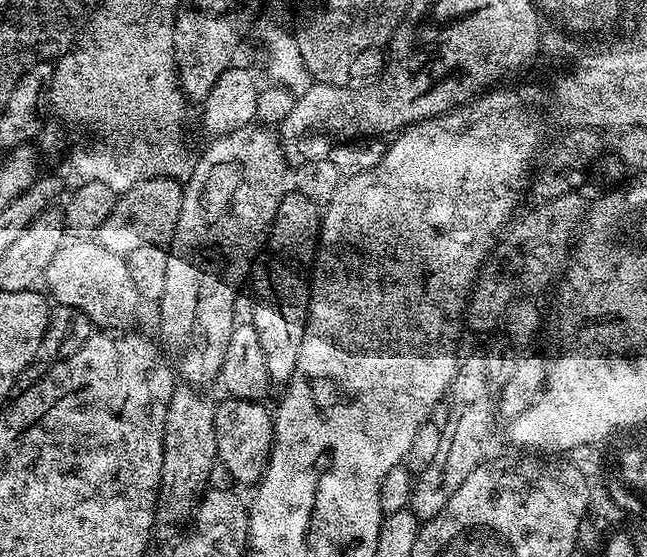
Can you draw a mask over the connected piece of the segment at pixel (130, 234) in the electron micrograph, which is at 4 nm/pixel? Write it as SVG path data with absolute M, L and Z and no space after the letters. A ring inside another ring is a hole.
M154 176L116 197L116 205L98 229L98 242L110 250L127 254L142 244L167 245L176 235L178 214L182 214L184 184L168 176Z

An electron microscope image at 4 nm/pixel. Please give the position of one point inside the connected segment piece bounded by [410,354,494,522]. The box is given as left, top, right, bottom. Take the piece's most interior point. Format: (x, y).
(463, 445)

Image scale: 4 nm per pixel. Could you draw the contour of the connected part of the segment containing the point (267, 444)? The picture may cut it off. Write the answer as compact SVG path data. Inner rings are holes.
M224 398L214 408L216 418L216 454L219 463L230 470L237 485L255 485L268 465L268 455L272 449L273 413L264 409L263 403L254 400L233 400Z

